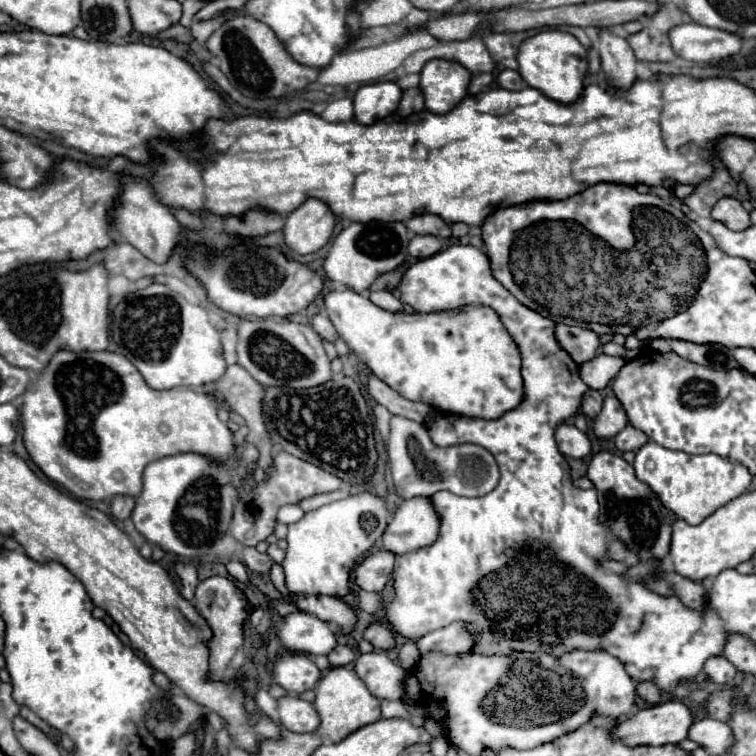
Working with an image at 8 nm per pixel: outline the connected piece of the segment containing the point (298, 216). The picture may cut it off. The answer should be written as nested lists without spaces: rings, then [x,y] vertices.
[[[308,199],[286,217],[284,241],[298,255],[308,255],[324,247],[334,231],[336,217],[326,203]]]

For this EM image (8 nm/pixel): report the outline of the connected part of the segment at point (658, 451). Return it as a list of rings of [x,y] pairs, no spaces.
[[[648,441],[636,453],[634,471],[636,471],[636,477],[642,483],[646,483],[652,493],[656,493],[656,497],[666,509],[670,509],[690,525],[702,523],[710,513],[714,513],[714,509],[742,495],[752,481],[750,471],[742,463],[732,463],[714,453],[688,455],[684,451],[666,449],[654,441]]]

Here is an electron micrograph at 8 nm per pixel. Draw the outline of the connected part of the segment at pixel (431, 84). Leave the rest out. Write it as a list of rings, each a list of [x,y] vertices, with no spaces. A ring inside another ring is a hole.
[[[432,59],[420,71],[420,89],[426,99],[426,109],[432,113],[448,113],[468,95],[472,73],[456,61]]]

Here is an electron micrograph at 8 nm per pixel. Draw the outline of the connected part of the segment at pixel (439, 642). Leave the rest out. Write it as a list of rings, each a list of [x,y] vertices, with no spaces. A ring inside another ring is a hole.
[[[456,621],[448,627],[436,629],[424,637],[418,639],[418,651],[420,655],[426,651],[442,651],[442,653],[460,653],[470,651],[476,643],[476,637],[468,631],[464,621]]]

